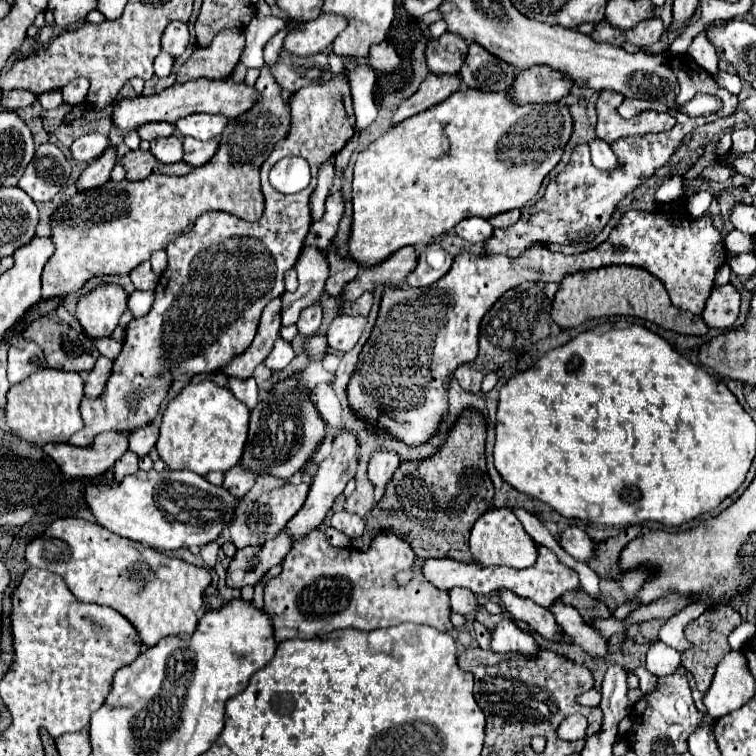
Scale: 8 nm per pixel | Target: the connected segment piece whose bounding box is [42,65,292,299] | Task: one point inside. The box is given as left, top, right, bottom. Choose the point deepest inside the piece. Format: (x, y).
(107, 232)

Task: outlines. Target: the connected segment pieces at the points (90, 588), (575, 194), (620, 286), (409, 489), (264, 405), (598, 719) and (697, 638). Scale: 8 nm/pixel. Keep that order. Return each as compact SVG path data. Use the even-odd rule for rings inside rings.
M74 517L54 521L26 547L26 561L32 567L62 575L68 589L80 601L106 605L122 613L148 647L168 635L190 635L206 611L202 591L210 585L208 569L168 557L158 549L120 537L96 523Z
M624 99L624 103L618 107L618 115L622 119L632 119L644 111L666 111L676 117L676 127L664 133L652 133L644 137L622 137L620 141L612 143L612 149L618 157L618 171L600 171L592 165L590 161L590 147L588 145L578 145L566 165L566 169L550 181L546 187L544 197L534 205L534 207L524 207L522 217L516 225L506 227L506 229L496 229L494 235L486 243L486 253L502 253L506 257L518 257L526 247L532 243L572 243L572 241L586 241L586 231L602 231L602 227L610 221L614 213L616 203L632 193L638 185L642 185L658 167L662 167L670 155L678 149L680 141L692 131L692 129L714 121L719 117L709 115L707 117L697 117L688 119L680 109L670 109L660 103L642 103L640 99ZM588 211L595 211L592 217L588 217Z
M614 265L596 271L566 275L560 283L560 289L554 295L550 315L564 329L576 327L586 319L596 319L606 315L632 315L682 335L708 333L708 327L700 317L696 317L690 311L680 311L670 303L664 285L654 275L648 275L648 271L640 267L628 267L628 265Z
M464 409L462 415L456 419L452 429L448 431L448 439L444 441L438 451L424 459L424 461L402 461L400 467L394 471L390 483L386 485L384 497L378 505L366 515L368 533L394 533L402 537L414 553L422 559L430 557L448 557L456 561L472 561L472 553L468 549L468 533L476 519L490 509L494 497L494 485L486 471L486 457L484 457L484 439L486 439L486 419L478 409Z
M316 333L314 337L308 337L304 341L306 353L310 357L310 363L296 373L292 379L284 379L276 383L270 391L268 397L262 399L256 409L250 413L250 431L248 431L248 441L240 459L240 467L256 473L256 475L272 475L278 479L290 479L298 473L304 471L304 467L312 461L316 449L320 447L320 441L324 439L324 421L318 413L318 409L312 403L312 389L318 387L320 383L332 383L334 381L334 371L324 369L322 361L326 355L326 335Z
M578 707L578 711L588 719L588 735L596 735L602 727L602 709L600 707Z
M712 605L710 609L706 609L698 619L694 619L692 623L686 625L684 635L688 639L688 643L692 645L688 649L688 653L682 653L682 667L688 669L696 681L696 687L700 693L706 693L706 689L710 687L712 675L716 665L722 661L722 657L726 653L730 653L730 645L728 645L728 633L738 627L742 623L740 613L728 605Z

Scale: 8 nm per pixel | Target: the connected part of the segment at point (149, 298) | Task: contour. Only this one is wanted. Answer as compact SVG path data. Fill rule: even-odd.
M134 291L128 297L128 309L132 311L134 317L142 317L150 311L154 301L154 291Z

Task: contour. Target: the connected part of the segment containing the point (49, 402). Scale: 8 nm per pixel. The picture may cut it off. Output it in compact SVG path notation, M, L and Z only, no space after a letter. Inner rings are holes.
M40 369L24 379L20 385L12 385L6 403L6 423L12 433L30 443L66 443L84 421L80 415L80 403L84 397L84 381L80 373Z

